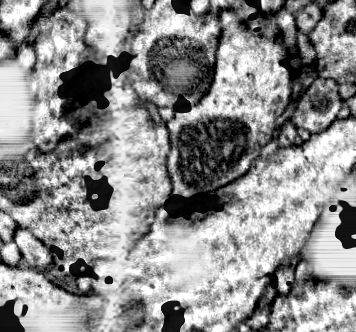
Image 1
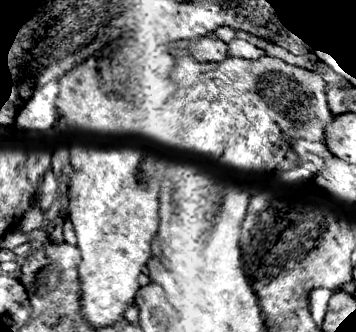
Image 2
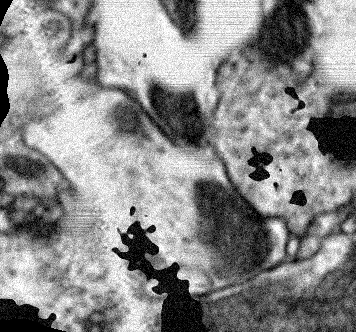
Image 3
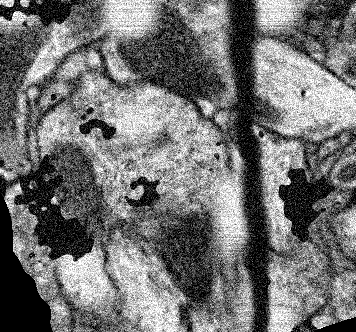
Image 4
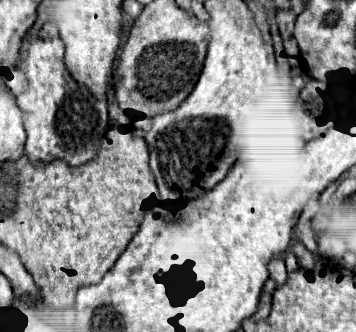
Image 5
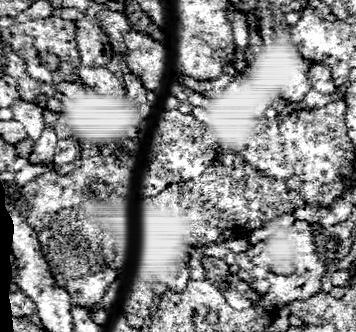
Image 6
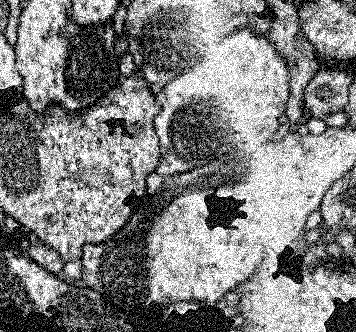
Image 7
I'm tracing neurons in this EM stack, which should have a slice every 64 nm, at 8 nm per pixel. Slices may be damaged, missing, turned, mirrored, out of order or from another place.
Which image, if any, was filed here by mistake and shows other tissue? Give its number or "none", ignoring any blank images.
6

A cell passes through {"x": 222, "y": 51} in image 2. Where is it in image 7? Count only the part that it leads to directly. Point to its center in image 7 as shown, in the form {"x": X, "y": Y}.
{"x": 47, "y": 259}

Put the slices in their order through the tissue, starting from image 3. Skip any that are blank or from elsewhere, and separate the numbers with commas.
3, 4, 7, 2, 1, 5

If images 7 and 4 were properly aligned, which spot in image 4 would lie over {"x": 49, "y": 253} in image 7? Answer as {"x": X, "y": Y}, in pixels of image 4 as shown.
{"x": 69, "y": 79}

